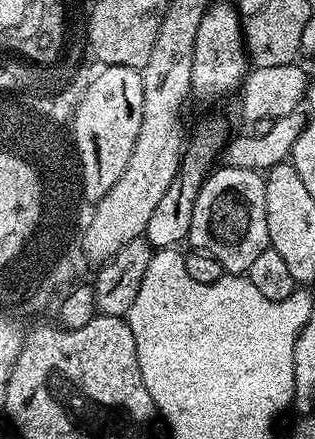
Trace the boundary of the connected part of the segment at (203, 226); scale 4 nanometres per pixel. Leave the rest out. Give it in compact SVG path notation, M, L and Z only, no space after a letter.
M219 166L193 202L193 222L189 222L186 243L196 252L204 252L221 262L224 273L245 274L249 266L269 246L269 226L265 226L264 177L253 170Z

